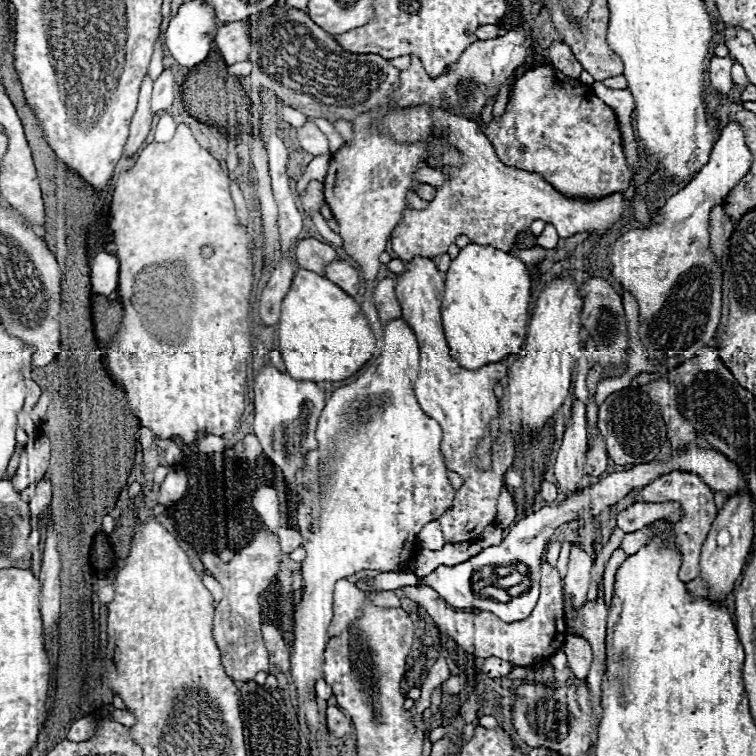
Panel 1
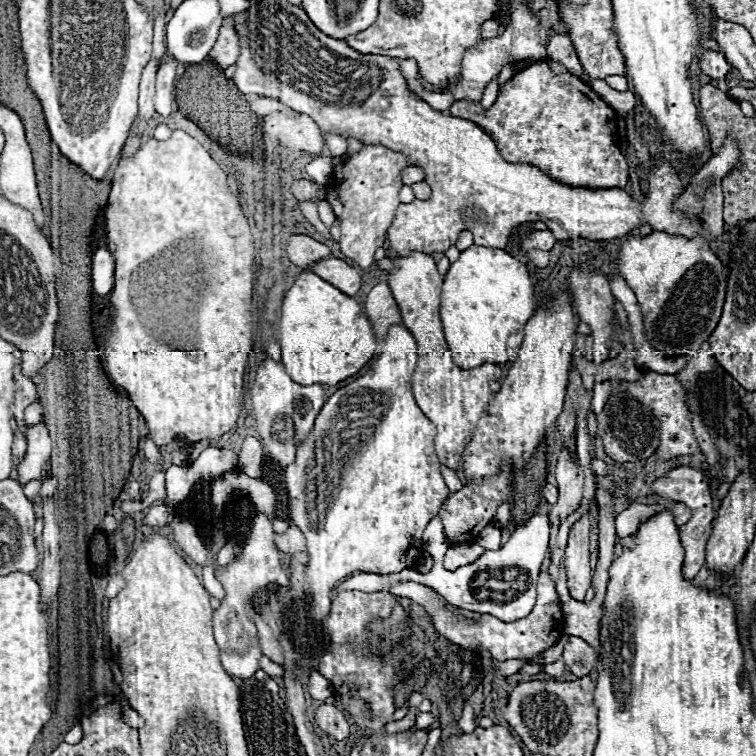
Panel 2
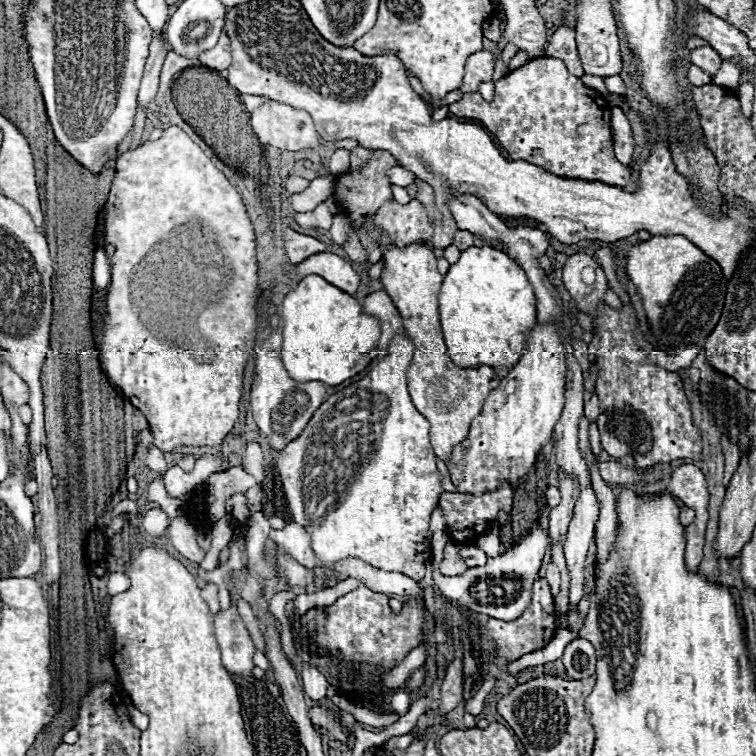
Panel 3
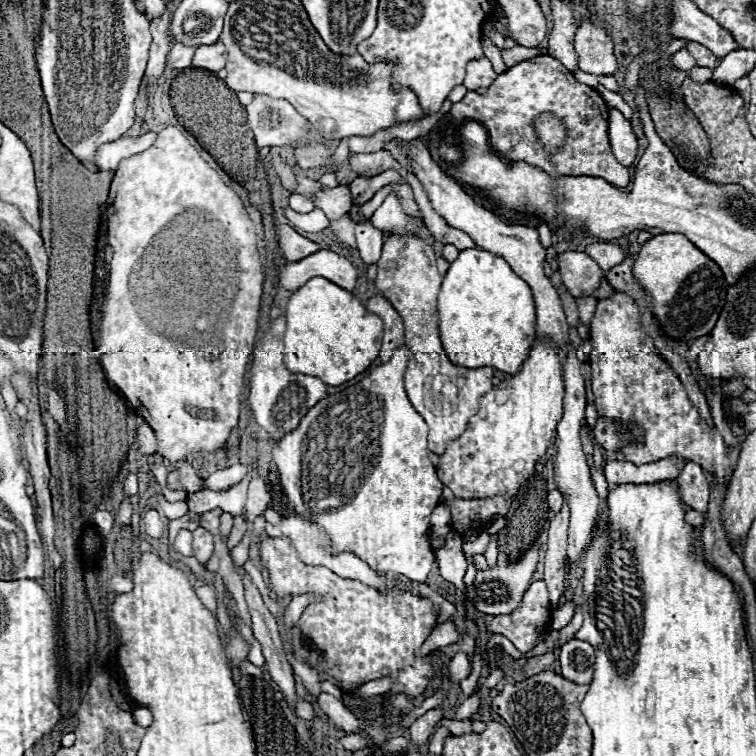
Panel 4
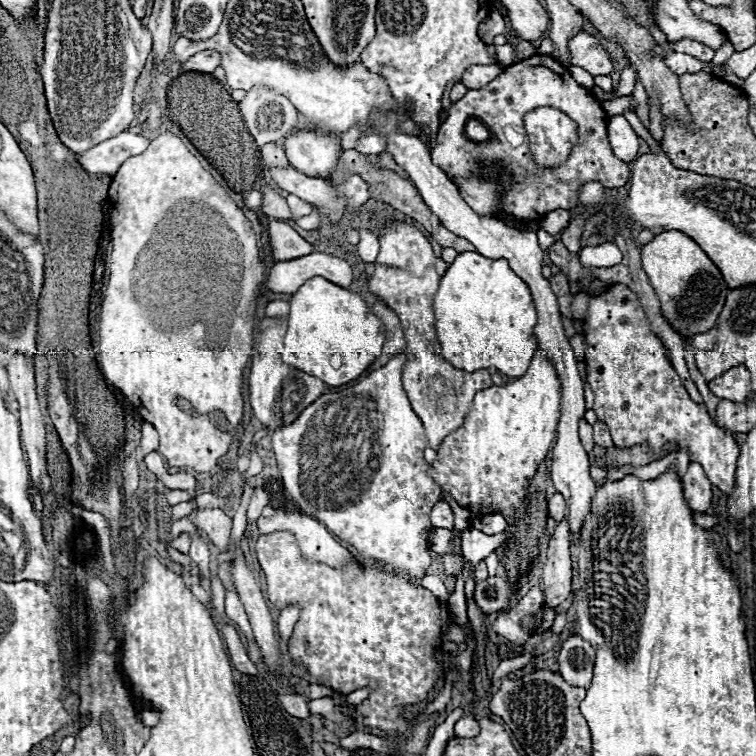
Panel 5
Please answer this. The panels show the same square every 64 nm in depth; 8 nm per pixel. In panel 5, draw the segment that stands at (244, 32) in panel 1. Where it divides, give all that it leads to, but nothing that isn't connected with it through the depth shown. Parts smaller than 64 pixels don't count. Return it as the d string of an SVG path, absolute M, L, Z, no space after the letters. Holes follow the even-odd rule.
M202 50L194 54L186 64L182 64L182 72L196 70L196 72L212 74L218 66L220 66L220 54L216 50Z

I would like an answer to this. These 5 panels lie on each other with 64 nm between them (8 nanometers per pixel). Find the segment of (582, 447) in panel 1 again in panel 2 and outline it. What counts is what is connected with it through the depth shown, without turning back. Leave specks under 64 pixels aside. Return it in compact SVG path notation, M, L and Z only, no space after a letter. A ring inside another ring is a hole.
M562 448L556 464L556 482L558 482L558 502L550 510L552 526L560 526L560 522L570 516L582 500L582 484L584 484L584 472L582 466L574 460L572 452L568 448Z

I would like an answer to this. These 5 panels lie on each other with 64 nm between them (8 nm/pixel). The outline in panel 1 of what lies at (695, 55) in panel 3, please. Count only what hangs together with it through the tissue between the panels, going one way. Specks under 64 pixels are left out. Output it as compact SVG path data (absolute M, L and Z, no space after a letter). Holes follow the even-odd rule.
M712 56L708 66L708 76L712 82L712 90L720 96L730 96L734 82L732 82L731 68L735 60L730 57Z

